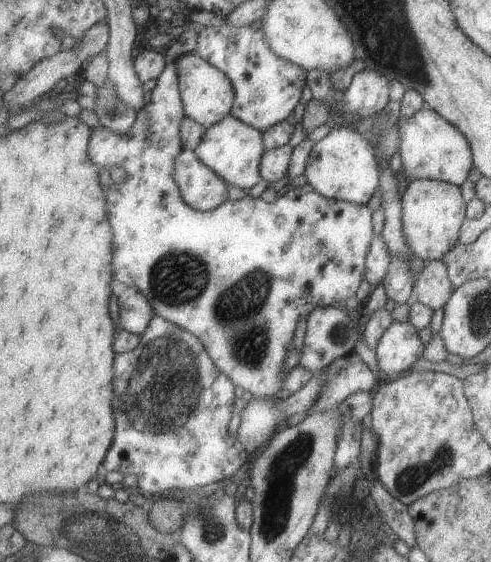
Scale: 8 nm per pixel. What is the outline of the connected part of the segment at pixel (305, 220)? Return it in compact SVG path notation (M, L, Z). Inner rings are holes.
M168 63L156 79L150 101L139 109L136 121L137 127L159 131L159 139L151 139L143 157L127 161L129 167L125 170L123 183L113 183L105 188L109 221L115 233L113 271L117 271L117 281L138 287L143 292L157 316L197 335L216 367L237 386L250 392L255 399L279 397L283 394L285 357L299 321L307 320L317 307L336 307L363 313L364 302L357 299L357 289L367 280L367 257L376 235L374 211L369 205L325 197L309 183L292 188L270 203L245 195L240 200L227 200L216 210L202 212L194 209L181 195L175 176L177 155L184 148L181 125L185 116L179 64ZM241 279L243 309L227 309L229 299L233 299L231 295L239 291L235 287L239 287Z

